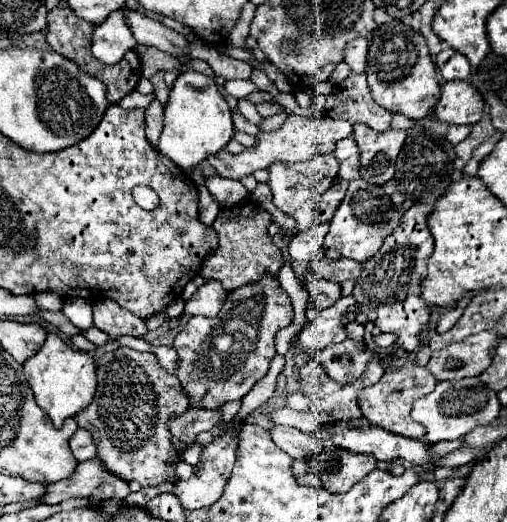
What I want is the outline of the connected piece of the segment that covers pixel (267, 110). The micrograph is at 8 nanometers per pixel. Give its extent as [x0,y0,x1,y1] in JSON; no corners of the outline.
[256,103,282,117]

